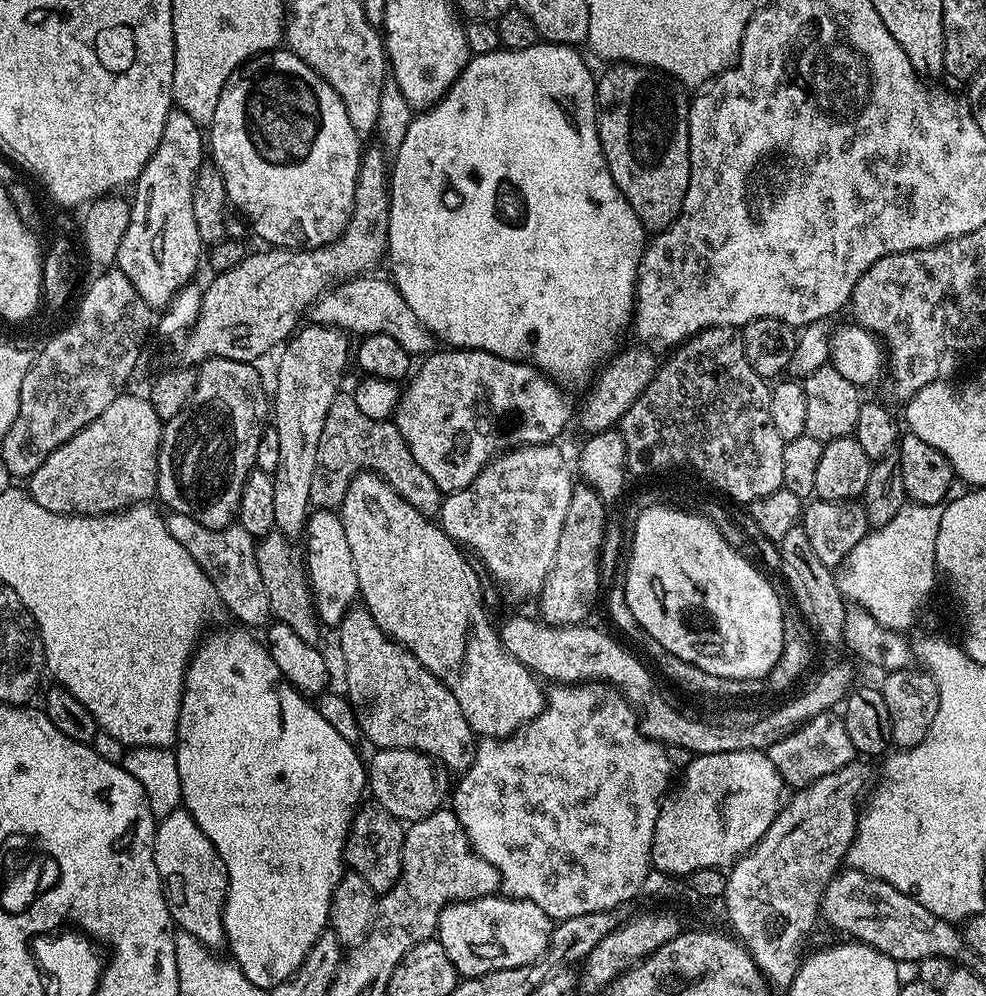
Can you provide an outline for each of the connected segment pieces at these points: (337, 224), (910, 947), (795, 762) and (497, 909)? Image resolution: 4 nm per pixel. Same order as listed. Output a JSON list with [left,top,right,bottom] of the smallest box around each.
[[210,50,362,250],[820,870,962,962],[767,711,857,785],[436,894,554,978]]

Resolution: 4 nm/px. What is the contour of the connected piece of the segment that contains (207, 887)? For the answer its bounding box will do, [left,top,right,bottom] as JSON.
[154,810,228,949]

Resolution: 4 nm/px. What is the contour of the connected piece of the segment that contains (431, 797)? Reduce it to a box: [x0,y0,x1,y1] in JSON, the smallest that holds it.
[366,748,450,820]

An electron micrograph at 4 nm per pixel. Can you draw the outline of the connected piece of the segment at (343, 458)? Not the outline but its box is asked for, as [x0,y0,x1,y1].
[310,394,442,518]

